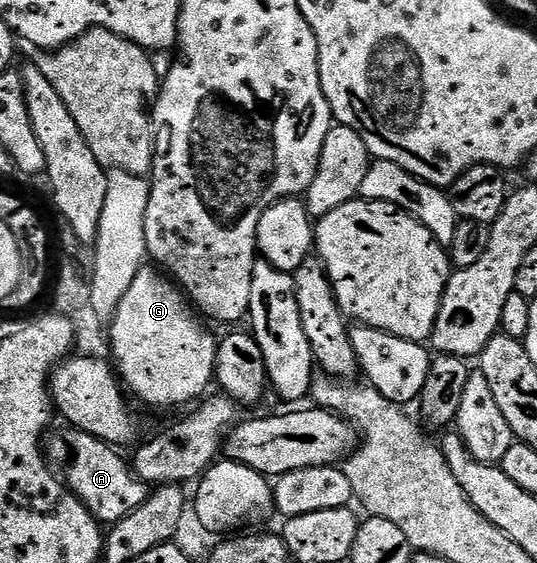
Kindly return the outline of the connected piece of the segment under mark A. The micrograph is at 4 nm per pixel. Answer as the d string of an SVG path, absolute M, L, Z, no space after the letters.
M69 427L66 430L66 433L57 433L53 438L48 438L48 456L51 461L53 456L54 466L62 465L65 468L65 473L69 476L69 485L73 488L72 496L80 501L86 510L90 509L98 522L121 521L148 500L151 494L150 486L137 476L128 460L125 462L117 454L120 452L114 446L100 441L90 433L84 433L82 429Z

